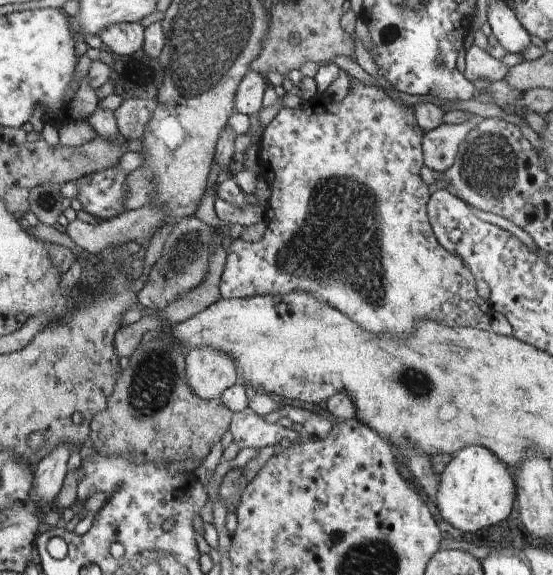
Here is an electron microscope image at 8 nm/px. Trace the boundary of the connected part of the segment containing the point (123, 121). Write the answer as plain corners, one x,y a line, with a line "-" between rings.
124,99
124,102
113,110
119,132
130,141
142,139
156,108
156,99

